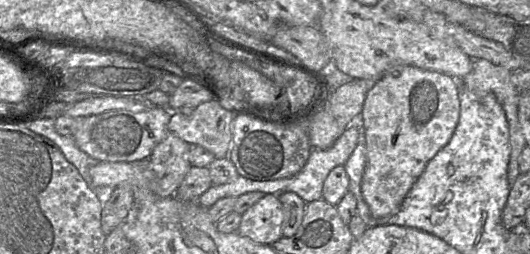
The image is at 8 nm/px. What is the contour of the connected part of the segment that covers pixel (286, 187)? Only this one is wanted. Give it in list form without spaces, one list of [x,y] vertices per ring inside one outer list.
[[[361,114],[353,118],[352,122],[347,126],[342,135],[336,140],[332,147],[320,150],[312,149],[304,167],[294,176],[288,178],[281,178],[276,180],[251,180],[242,176],[238,176],[233,181],[221,184],[212,185],[208,188],[196,202],[204,207],[209,208],[216,201],[224,197],[239,197],[240,195],[259,191],[263,194],[280,194],[283,192],[296,193],[305,203],[309,203],[314,200],[322,199],[323,183],[329,174],[329,172],[336,166],[344,165],[348,160],[356,145],[362,140],[361,129]]]

